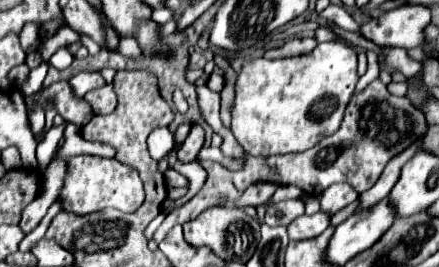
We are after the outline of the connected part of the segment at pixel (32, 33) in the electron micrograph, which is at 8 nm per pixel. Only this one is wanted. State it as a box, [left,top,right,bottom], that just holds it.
[19,23,41,53]

